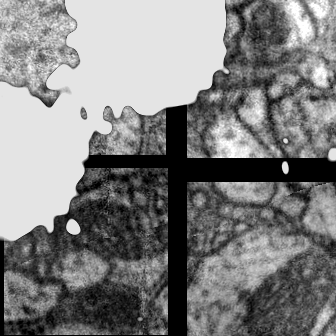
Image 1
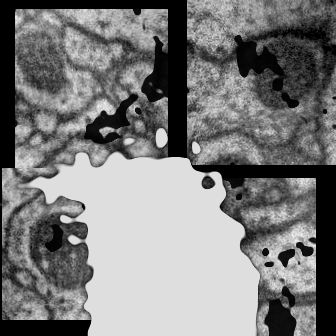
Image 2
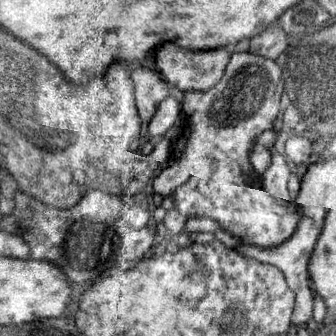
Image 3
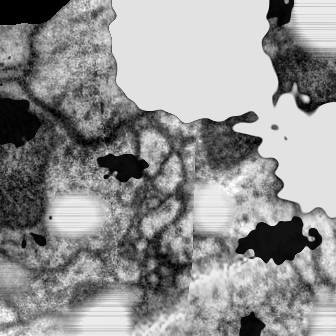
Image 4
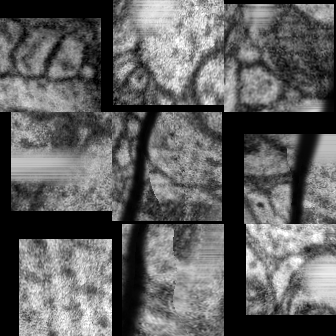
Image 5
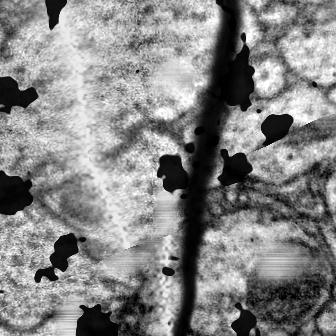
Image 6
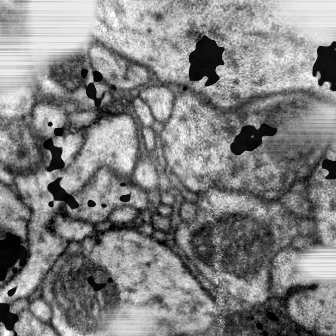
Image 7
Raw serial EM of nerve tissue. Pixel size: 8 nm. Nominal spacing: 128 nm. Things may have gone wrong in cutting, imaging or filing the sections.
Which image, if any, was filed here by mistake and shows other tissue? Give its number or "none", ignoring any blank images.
none

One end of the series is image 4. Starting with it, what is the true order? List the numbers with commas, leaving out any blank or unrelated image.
4, 3, 2, 7, 1, 6, 5

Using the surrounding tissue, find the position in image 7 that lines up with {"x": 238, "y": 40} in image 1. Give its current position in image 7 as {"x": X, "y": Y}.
{"x": 95, "y": 60}

